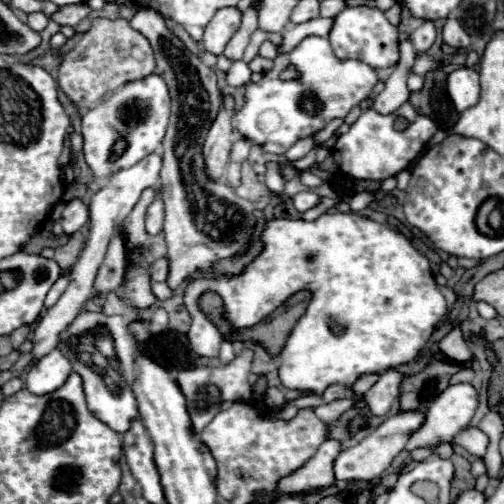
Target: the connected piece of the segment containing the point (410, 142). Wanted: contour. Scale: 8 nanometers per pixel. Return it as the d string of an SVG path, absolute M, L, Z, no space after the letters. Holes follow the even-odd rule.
M404 103L392 117L358 117L356 123L350 125L350 131L338 137L332 149L332 157L336 165L354 179L382 181L408 169L408 165L422 153L436 131L438 129L432 119L418 117L414 107L410 103ZM398 117L404 117L408 121L408 127L404 131L398 131L394 127Z

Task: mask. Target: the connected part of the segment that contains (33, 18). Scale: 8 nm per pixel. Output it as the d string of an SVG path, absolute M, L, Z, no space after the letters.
M30 13L30 15L28 15L28 25L30 25L34 31L46 29L48 21L50 21L50 17L44 15L44 13Z

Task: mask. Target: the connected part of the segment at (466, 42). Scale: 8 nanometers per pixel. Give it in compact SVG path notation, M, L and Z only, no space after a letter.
M448 17L444 31L442 31L444 43L456 47L456 49L468 49L470 47L470 35L460 27L460 23L454 17Z

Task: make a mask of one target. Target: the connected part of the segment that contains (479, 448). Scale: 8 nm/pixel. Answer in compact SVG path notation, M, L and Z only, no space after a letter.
M466 427L452 439L452 443L464 447L468 453L476 457L484 457L486 447L488 447L488 437L478 427Z

